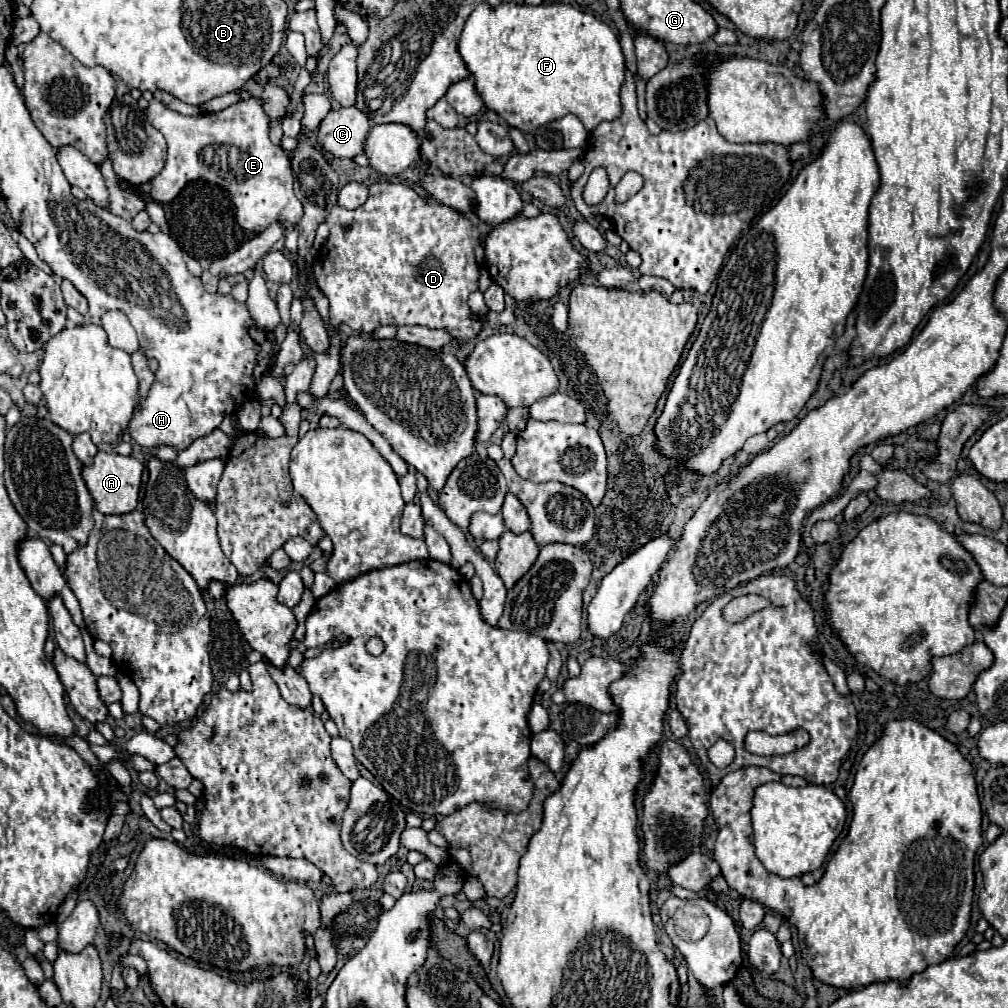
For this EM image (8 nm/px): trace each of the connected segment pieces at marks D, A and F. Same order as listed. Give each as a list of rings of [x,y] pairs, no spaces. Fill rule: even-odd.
[[[376,182],[370,186],[370,196],[366,200],[364,206],[356,208],[356,210],[346,210],[342,206],[334,206],[330,210],[330,214],[326,216],[326,224],[330,228],[330,236],[328,240],[322,244],[322,248],[316,254],[316,260],[312,264],[312,274],[316,278],[318,288],[322,290],[322,294],[330,300],[330,316],[328,322],[335,330],[339,329],[341,324],[348,324],[350,328],[356,328],[358,334],[372,334],[376,328],[386,326],[386,324],[394,324],[394,326],[404,326],[404,324],[422,324],[428,328],[446,328],[456,342],[464,342],[464,340],[472,340],[476,338],[476,334],[482,330],[482,324],[470,318],[470,308],[466,304],[468,294],[478,290],[478,278],[480,278],[480,268],[478,262],[474,258],[474,248],[480,244],[480,230],[462,214],[458,214],[456,210],[444,206],[444,204],[428,204],[426,198],[422,198],[418,192],[414,192],[410,186],[404,184],[394,184],[394,182]]]
[[[100,450],[94,456],[94,462],[90,466],[82,466],[82,478],[96,502],[96,508],[102,514],[126,514],[132,512],[138,504],[142,470],[144,470],[142,462],[136,460],[134,456],[120,456],[120,454],[110,454]]]
[[[478,4],[466,20],[458,52],[476,80],[476,90],[484,104],[498,112],[506,124],[522,132],[532,134],[534,128],[566,114],[576,114],[586,130],[592,132],[600,122],[614,120],[622,114],[620,88],[626,82],[626,62],[620,42],[608,24],[570,4],[502,4],[496,10],[492,10],[488,4]]]

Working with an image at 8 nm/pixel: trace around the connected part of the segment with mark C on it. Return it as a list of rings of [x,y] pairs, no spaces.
[[[356,106],[338,108],[328,112],[320,122],[316,142],[324,152],[330,152],[336,158],[354,158],[356,154],[362,154],[370,128],[370,120]]]

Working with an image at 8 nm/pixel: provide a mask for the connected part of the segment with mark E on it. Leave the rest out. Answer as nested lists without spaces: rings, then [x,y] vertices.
[[[242,98],[220,112],[198,114],[198,116],[178,114],[166,108],[162,102],[152,100],[146,110],[146,116],[148,122],[156,130],[160,130],[168,142],[166,166],[152,180],[152,198],[156,202],[170,202],[188,182],[206,180],[230,192],[230,198],[236,206],[236,222],[248,232],[258,234],[274,222],[282,222],[282,226],[288,230],[300,222],[304,210],[302,210],[302,202],[294,194],[294,172],[290,170],[290,158],[280,146],[274,146],[270,142],[270,116],[264,112],[262,98]]]

